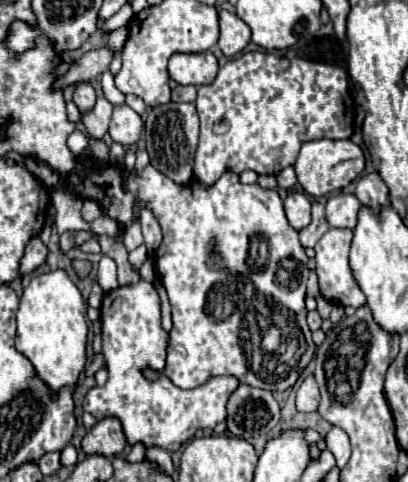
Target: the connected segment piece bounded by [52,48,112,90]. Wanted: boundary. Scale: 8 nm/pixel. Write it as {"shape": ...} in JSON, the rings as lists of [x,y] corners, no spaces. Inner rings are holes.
{"shape":[[[108,48],[86,52],[78,62],[72,64],[72,68],[66,74],[54,80],[52,90],[64,90],[66,86],[72,86],[76,82],[92,80],[94,76],[102,74],[110,66],[110,60],[112,60],[112,52]]]}

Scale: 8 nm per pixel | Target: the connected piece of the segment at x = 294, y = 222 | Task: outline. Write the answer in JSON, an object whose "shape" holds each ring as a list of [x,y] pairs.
{"shape":[[[288,192],[284,200],[284,210],[290,226],[294,230],[302,230],[310,224],[310,200],[302,192]]]}

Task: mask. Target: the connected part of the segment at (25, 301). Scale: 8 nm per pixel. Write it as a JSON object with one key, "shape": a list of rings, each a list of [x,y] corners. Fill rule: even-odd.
{"shape":[[[54,270],[32,278],[20,298],[16,350],[32,362],[38,378],[52,394],[78,384],[87,360],[87,336],[87,304],[84,304],[80,290],[72,284],[66,272]]]}

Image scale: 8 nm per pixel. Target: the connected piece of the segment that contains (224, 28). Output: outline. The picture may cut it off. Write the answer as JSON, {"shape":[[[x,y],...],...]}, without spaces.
{"shape":[[[220,10],[218,18],[220,18],[218,46],[224,52],[224,56],[232,58],[238,52],[242,52],[250,42],[250,28],[234,12],[228,10]]]}

